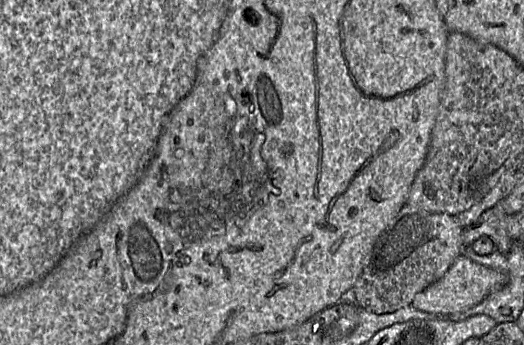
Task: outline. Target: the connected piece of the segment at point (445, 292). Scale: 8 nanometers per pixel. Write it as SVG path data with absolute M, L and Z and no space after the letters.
M464 251L453 262L448 271L413 298L411 305L417 310L448 316L466 310L482 301L490 292L499 290L507 283L507 274L472 261Z

